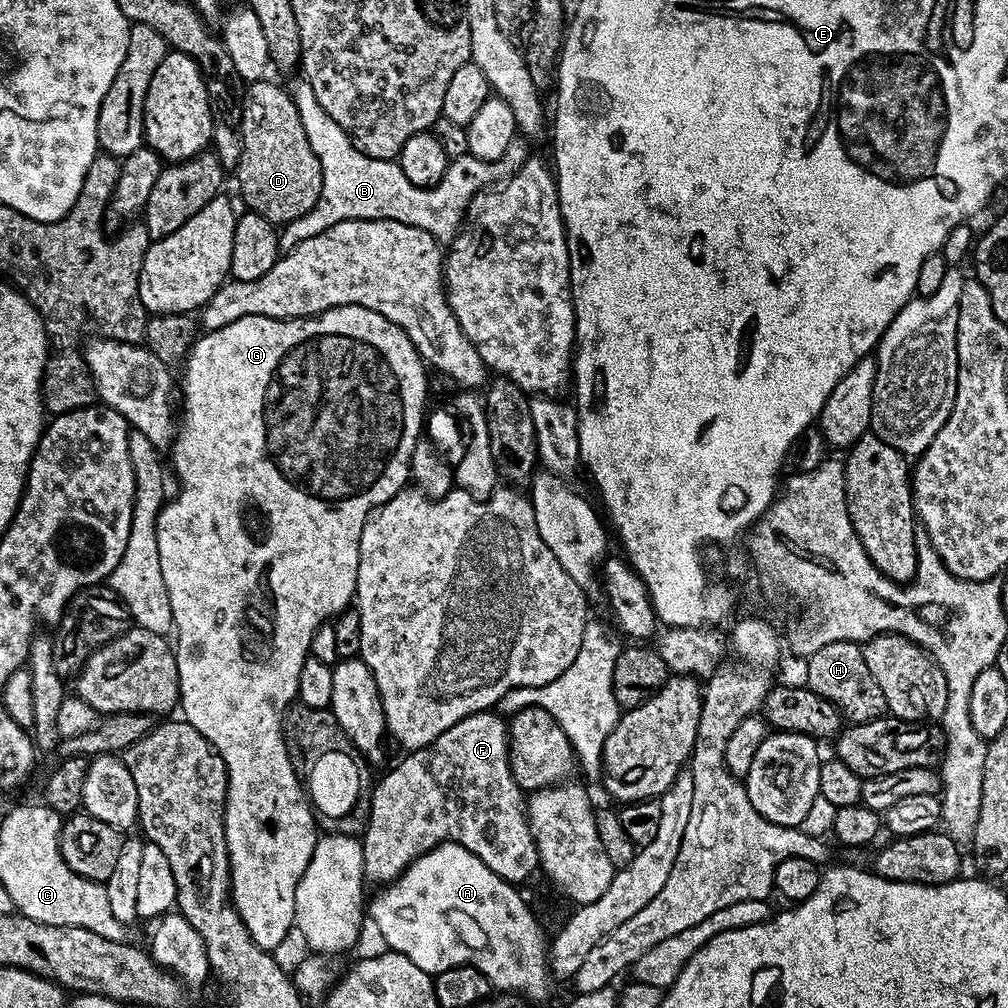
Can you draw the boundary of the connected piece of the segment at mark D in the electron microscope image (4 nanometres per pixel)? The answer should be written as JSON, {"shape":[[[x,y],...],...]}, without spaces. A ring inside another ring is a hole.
{"shape":[[[271,78],[251,81],[244,89],[242,158],[234,169],[234,176],[240,183],[240,196],[245,204],[243,207],[277,226],[310,214],[322,194],[322,166],[318,162],[318,154],[310,150],[310,138],[306,138],[306,130],[302,130],[302,118],[293,93],[279,88]]]}

